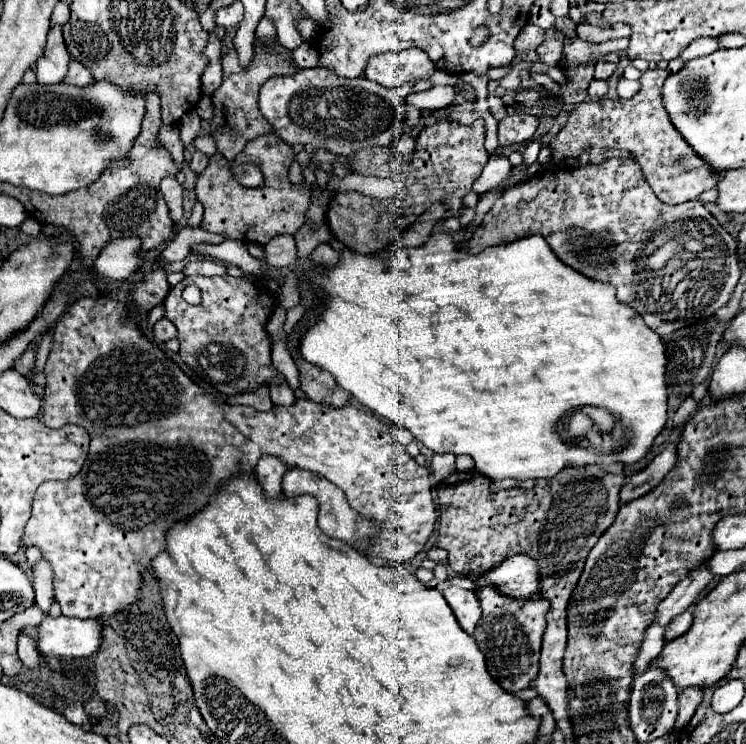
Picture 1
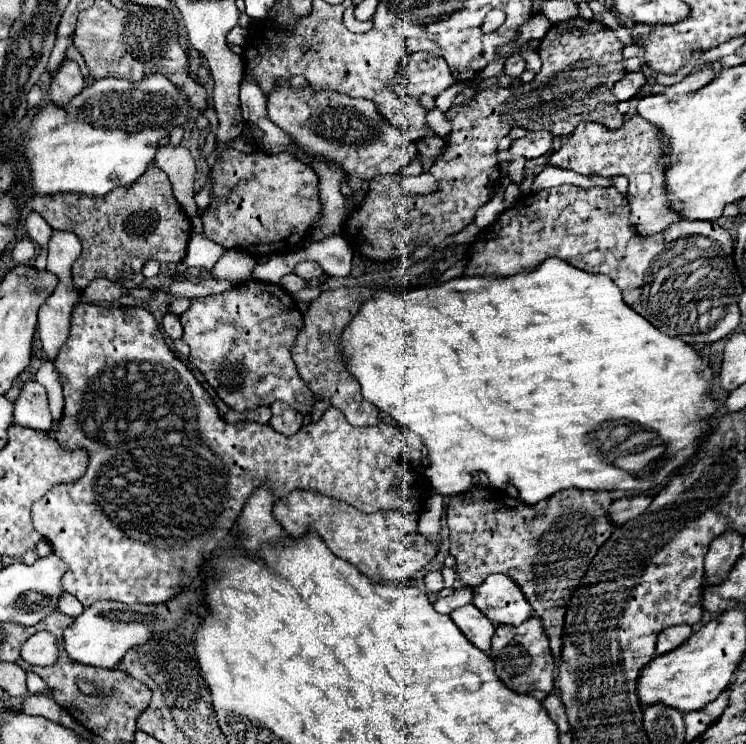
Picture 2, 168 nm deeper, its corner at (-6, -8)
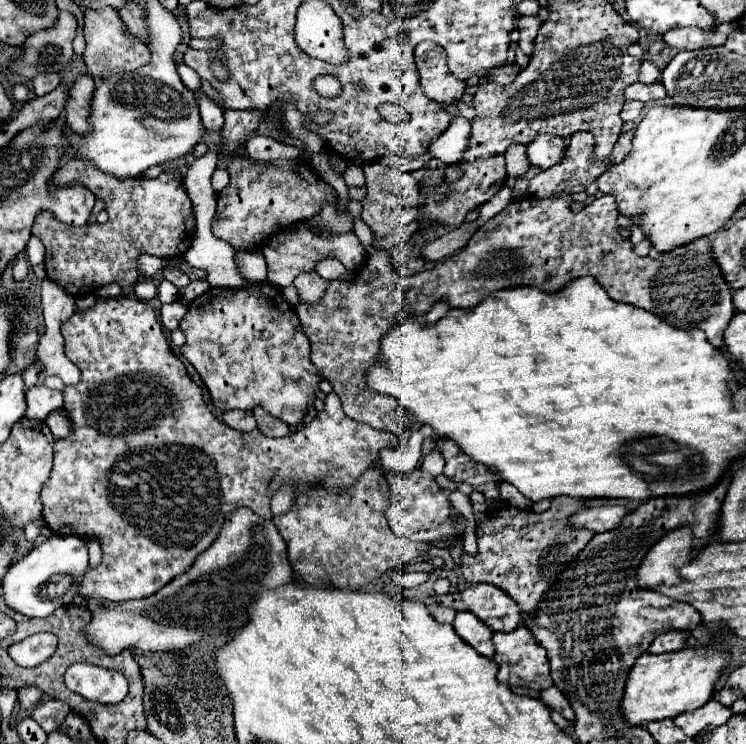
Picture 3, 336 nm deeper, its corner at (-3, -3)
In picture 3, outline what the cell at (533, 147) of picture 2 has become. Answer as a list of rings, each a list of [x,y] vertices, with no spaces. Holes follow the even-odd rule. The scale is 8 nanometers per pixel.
[[[538,135],[534,141],[526,145],[526,155],[532,165],[538,165],[540,169],[544,169],[544,167],[552,167],[552,163],[560,159],[560,155],[564,153],[564,147],[566,147],[564,139],[556,135]]]

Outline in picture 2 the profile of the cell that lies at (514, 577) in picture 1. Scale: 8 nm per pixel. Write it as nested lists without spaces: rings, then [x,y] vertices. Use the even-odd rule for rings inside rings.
[[[491,574],[473,590],[473,606],[477,606],[493,624],[519,626],[531,616],[531,606],[519,586],[505,574]]]

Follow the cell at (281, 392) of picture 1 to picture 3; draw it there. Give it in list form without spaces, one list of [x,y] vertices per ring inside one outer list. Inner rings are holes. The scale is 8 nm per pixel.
[[[258,405],[258,407],[252,409],[252,413],[254,413],[256,421],[258,421],[258,429],[260,429],[264,435],[268,435],[268,437],[284,437],[284,435],[290,433],[290,425],[286,425],[286,423],[280,421],[278,417],[270,415],[264,407]]]

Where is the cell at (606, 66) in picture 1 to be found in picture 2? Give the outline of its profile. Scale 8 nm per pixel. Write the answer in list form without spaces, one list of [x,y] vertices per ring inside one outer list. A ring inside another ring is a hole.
[[[629,72],[629,74],[625,74],[623,80],[619,80],[613,86],[613,94],[619,100],[631,100],[631,98],[639,96],[639,92],[645,84],[647,84],[647,78],[645,78],[643,72]]]

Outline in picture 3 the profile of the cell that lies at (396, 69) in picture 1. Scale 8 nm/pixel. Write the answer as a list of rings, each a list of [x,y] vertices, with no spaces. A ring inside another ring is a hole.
[[[422,41],[416,45],[416,67],[420,75],[420,87],[426,97],[438,103],[452,103],[462,97],[466,83],[458,81],[446,65],[446,53],[440,45],[432,41]]]

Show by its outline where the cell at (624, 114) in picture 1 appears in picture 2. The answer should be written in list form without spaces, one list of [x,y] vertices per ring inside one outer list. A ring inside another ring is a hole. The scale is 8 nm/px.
[[[633,116],[619,130],[609,130],[595,122],[581,122],[565,144],[547,160],[549,166],[573,170],[583,176],[625,176],[629,180],[629,222],[639,236],[653,236],[669,228],[679,216],[665,204],[665,176],[663,176],[665,144],[653,124],[641,116]]]

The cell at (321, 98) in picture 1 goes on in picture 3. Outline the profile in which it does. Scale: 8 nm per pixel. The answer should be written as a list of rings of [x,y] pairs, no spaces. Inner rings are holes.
[[[224,111],[224,129],[222,129],[222,147],[226,153],[234,153],[258,127],[262,121],[260,111]]]

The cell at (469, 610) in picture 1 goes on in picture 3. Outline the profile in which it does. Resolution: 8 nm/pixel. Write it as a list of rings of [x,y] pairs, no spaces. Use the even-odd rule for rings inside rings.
[[[458,611],[452,625],[454,625],[456,633],[468,645],[472,645],[480,655],[484,655],[484,657],[492,657],[494,655],[492,629],[488,629],[486,623],[482,623],[476,615],[472,615],[468,611]]]

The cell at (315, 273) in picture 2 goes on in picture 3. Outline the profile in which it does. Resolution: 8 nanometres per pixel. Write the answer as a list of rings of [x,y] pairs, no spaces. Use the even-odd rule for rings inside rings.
[[[308,271],[308,273],[298,275],[292,285],[298,289],[298,295],[304,303],[316,303],[316,299],[324,295],[328,281],[322,279],[316,271]]]

